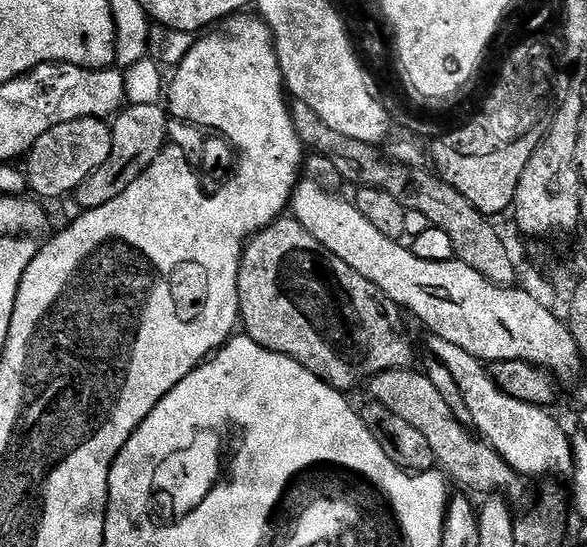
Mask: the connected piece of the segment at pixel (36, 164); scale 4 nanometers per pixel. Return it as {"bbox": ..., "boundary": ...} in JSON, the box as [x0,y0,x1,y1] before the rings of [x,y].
{"bbox":[24,118,113,200],"boundary":[[[101,118],[68,120],[68,124],[56,124],[56,128],[48,128],[48,132],[44,132],[44,136],[32,144],[29,154],[24,158],[26,182],[31,190],[29,193],[42,200],[73,195],[78,185],[88,180],[88,176],[92,176],[92,172],[96,172],[96,168],[108,160],[113,139],[111,123]]]}

